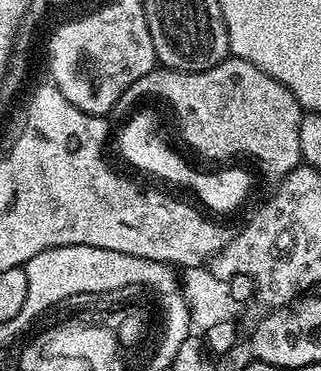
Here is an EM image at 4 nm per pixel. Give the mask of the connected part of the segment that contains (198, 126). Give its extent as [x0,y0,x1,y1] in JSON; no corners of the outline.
[118,57,302,181]

